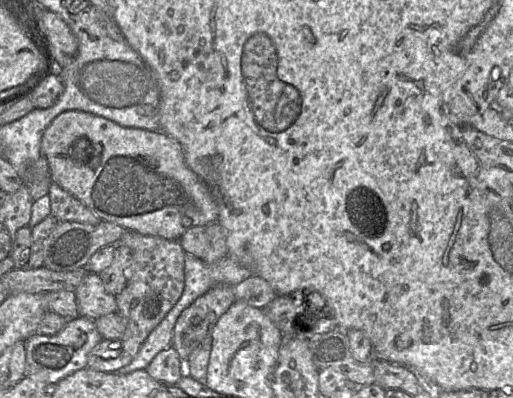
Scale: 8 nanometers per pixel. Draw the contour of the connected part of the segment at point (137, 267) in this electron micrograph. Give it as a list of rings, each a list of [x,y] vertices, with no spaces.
[[[125,230],[114,245],[127,246],[132,252],[126,286],[120,294],[115,295],[117,313],[125,324],[125,332],[117,340],[102,339],[89,353],[87,362],[90,369],[110,373],[117,372],[133,360],[148,335],[177,303],[185,284],[185,251],[179,240],[167,240]]]

